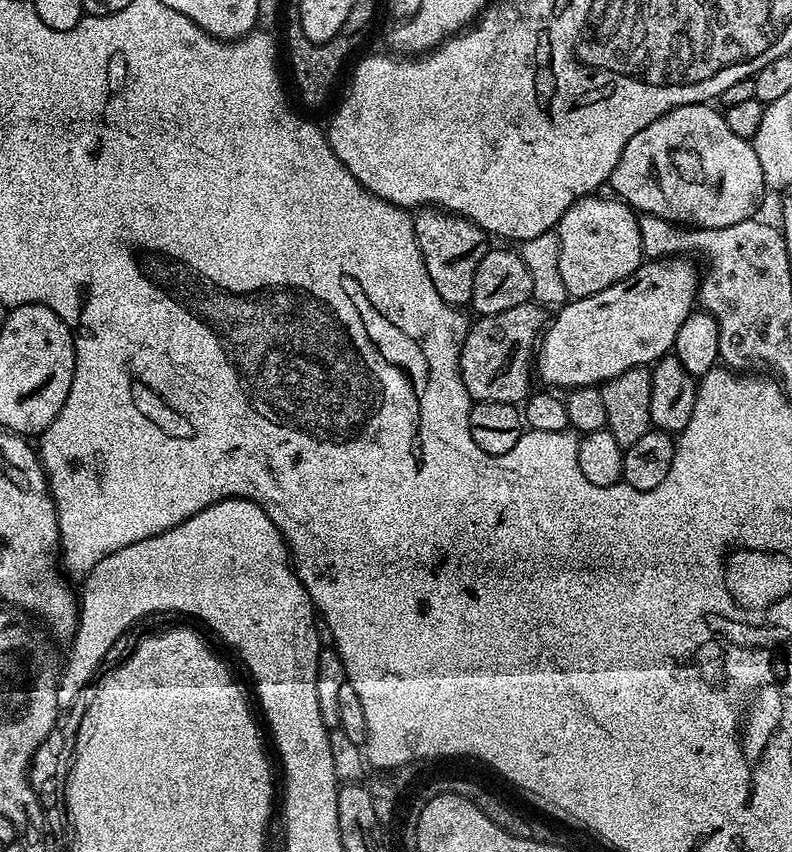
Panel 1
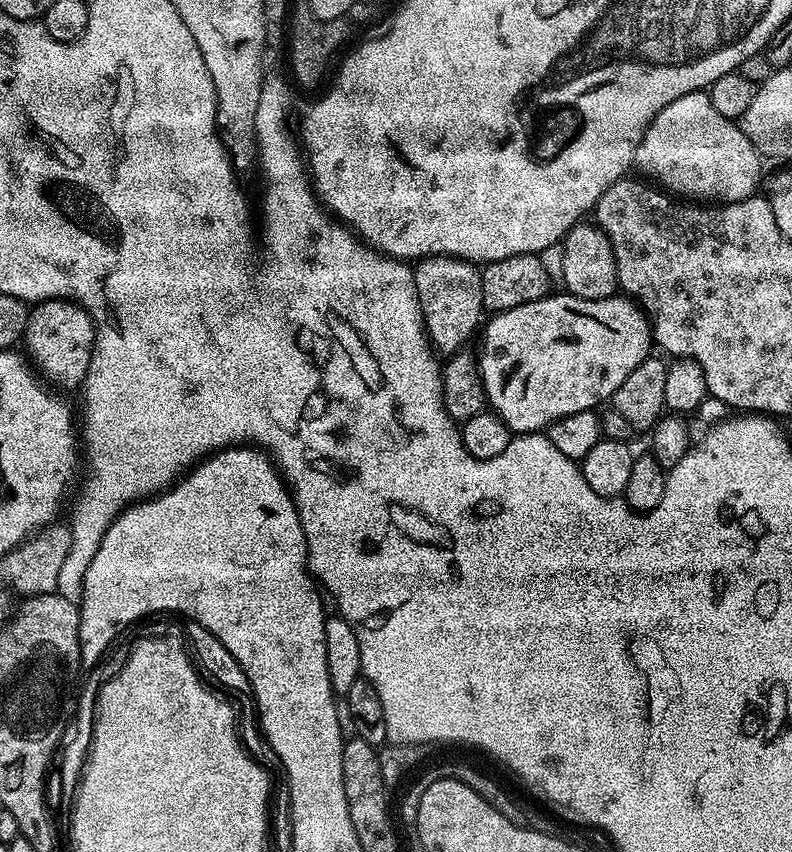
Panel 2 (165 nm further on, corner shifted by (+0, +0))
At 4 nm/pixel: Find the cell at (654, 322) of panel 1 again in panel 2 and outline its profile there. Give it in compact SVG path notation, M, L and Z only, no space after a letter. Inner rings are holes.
M549 294L538 302L526 302L514 310L497 312L491 319L483 325L484 345L478 351L480 383L484 385L491 411L506 422L513 434L540 432L566 414L599 409L603 400L604 403L611 401L618 386L648 359L654 348L649 317L637 301L624 294L601 300Z

